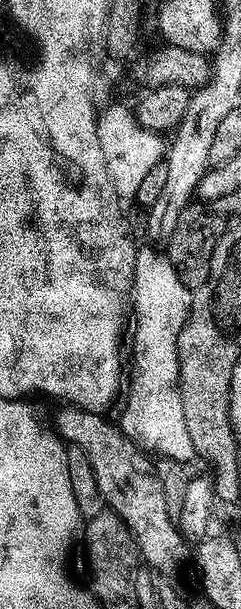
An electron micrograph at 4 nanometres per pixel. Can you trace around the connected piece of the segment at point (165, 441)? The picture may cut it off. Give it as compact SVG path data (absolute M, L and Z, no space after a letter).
M144 248L137 249L136 276L130 295L130 310L133 315L136 313L136 335L132 338L132 383L128 386L128 403L124 406L124 415L118 418L118 425L125 437L141 451L153 450L154 453L161 454L161 459L177 464L188 464L191 458L197 457L190 432L186 432L180 395L180 359L176 354L180 333L192 309L192 295L193 291L184 287L167 256L160 255L159 258Z

